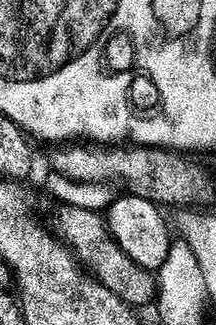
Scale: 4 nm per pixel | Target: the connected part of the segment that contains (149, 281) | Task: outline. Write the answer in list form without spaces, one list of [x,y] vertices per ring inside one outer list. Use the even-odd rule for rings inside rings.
[[[61,208],[60,218],[56,221],[55,232],[61,241],[76,254],[77,261],[118,299],[122,299],[128,305],[141,307],[150,306],[157,300],[158,277],[151,269],[143,269],[122,247],[112,238],[112,232],[108,230],[107,220],[99,212],[94,210],[80,210],[74,208]]]

